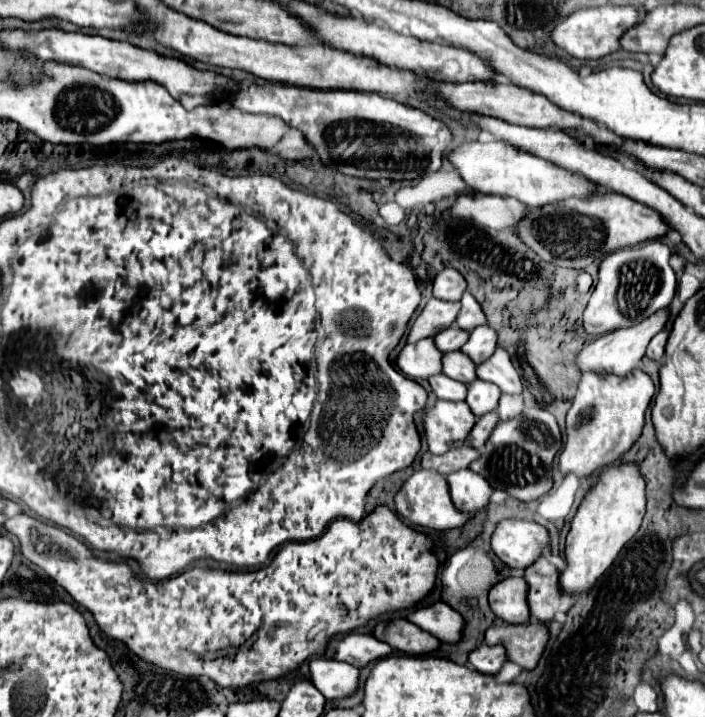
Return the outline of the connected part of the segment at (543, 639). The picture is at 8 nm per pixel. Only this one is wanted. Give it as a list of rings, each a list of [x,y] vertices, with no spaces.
[[[535,620],[529,624],[501,624],[491,626],[485,632],[485,644],[503,644],[507,648],[509,660],[533,670],[541,660],[545,646],[549,642],[549,626]]]

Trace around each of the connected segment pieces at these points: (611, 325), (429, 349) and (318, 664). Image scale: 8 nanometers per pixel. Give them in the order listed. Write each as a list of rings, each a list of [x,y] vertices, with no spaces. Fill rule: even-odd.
[[[659,240],[645,242],[633,248],[615,250],[599,266],[599,280],[585,308],[583,326],[587,334],[599,336],[631,324],[639,324],[653,312],[667,308],[675,296],[677,276],[669,266],[671,250]]]
[[[425,338],[423,342],[407,344],[401,350],[397,358],[397,368],[413,380],[427,380],[443,372],[441,358],[443,358],[443,352],[437,350],[433,338]]]
[[[325,658],[311,660],[311,678],[315,688],[327,700],[355,696],[359,688],[359,670],[339,660],[325,660]]]

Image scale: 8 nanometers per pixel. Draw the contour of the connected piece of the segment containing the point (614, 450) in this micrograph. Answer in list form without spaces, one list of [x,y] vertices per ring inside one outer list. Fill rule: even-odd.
[[[641,368],[631,370],[625,378],[615,374],[583,374],[577,396],[567,414],[567,442],[559,456],[559,470],[587,478],[627,452],[643,430],[645,410],[649,408],[653,394],[655,384]]]

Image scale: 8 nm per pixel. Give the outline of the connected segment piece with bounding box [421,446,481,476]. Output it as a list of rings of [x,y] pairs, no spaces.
[[[461,446],[461,448],[451,448],[449,452],[441,454],[441,456],[433,456],[429,452],[423,454],[421,466],[425,470],[435,470],[439,474],[451,474],[455,470],[463,470],[467,468],[475,458],[479,458],[479,450],[471,448],[471,446]]]

